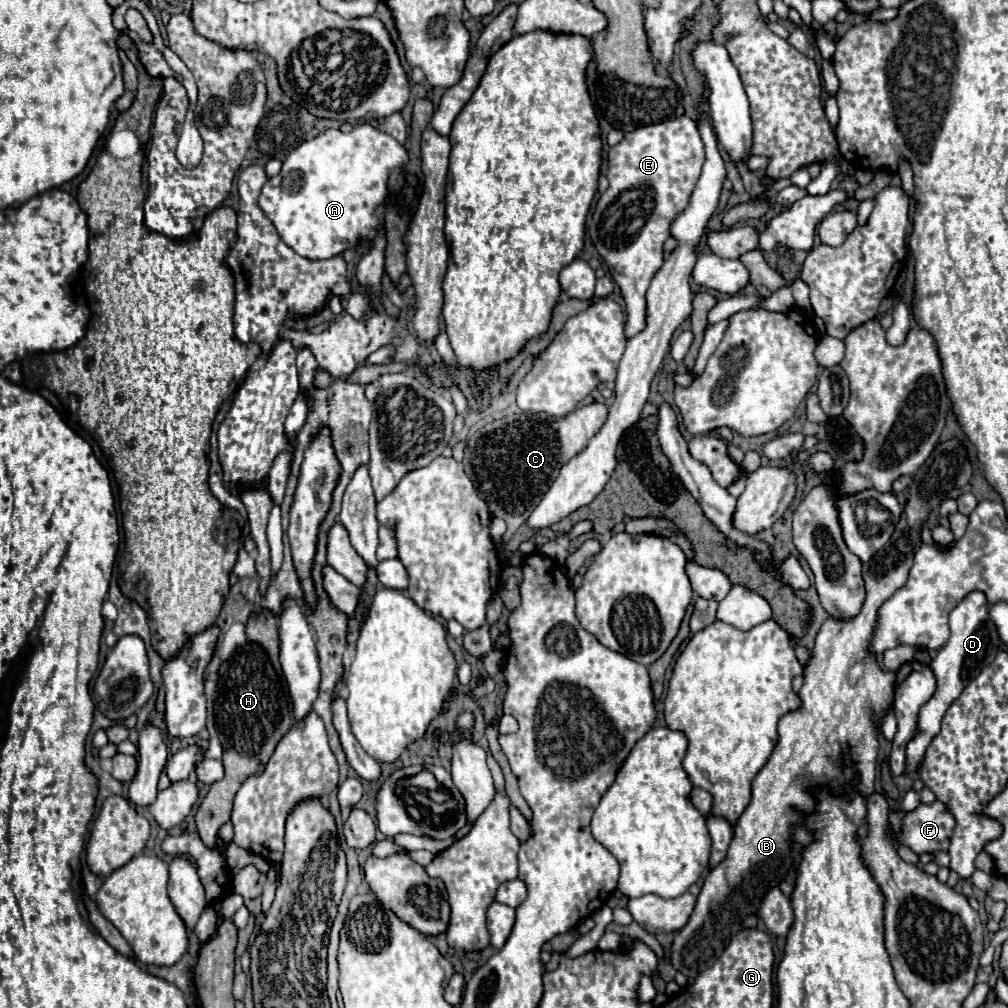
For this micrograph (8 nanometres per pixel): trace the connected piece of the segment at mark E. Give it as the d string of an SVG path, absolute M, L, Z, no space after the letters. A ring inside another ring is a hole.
M682 115L674 121L638 127L608 151L608 189L600 195L588 233L626 301L626 339L644 331L646 289L664 263L662 245L670 237L670 223L688 205L704 163L704 143L696 121Z

